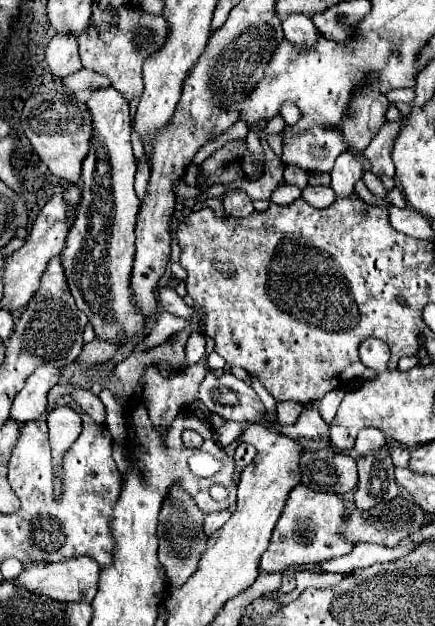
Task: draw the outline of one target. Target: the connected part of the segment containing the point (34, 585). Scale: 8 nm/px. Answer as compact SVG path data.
M77 557L67 559L59 563L39 563L39 565L27 565L25 571L15 579L17 585L23 585L31 593L47 595L51 599L59 601L73 601L73 603L91 603L97 593L99 583L99 565L89 557Z

